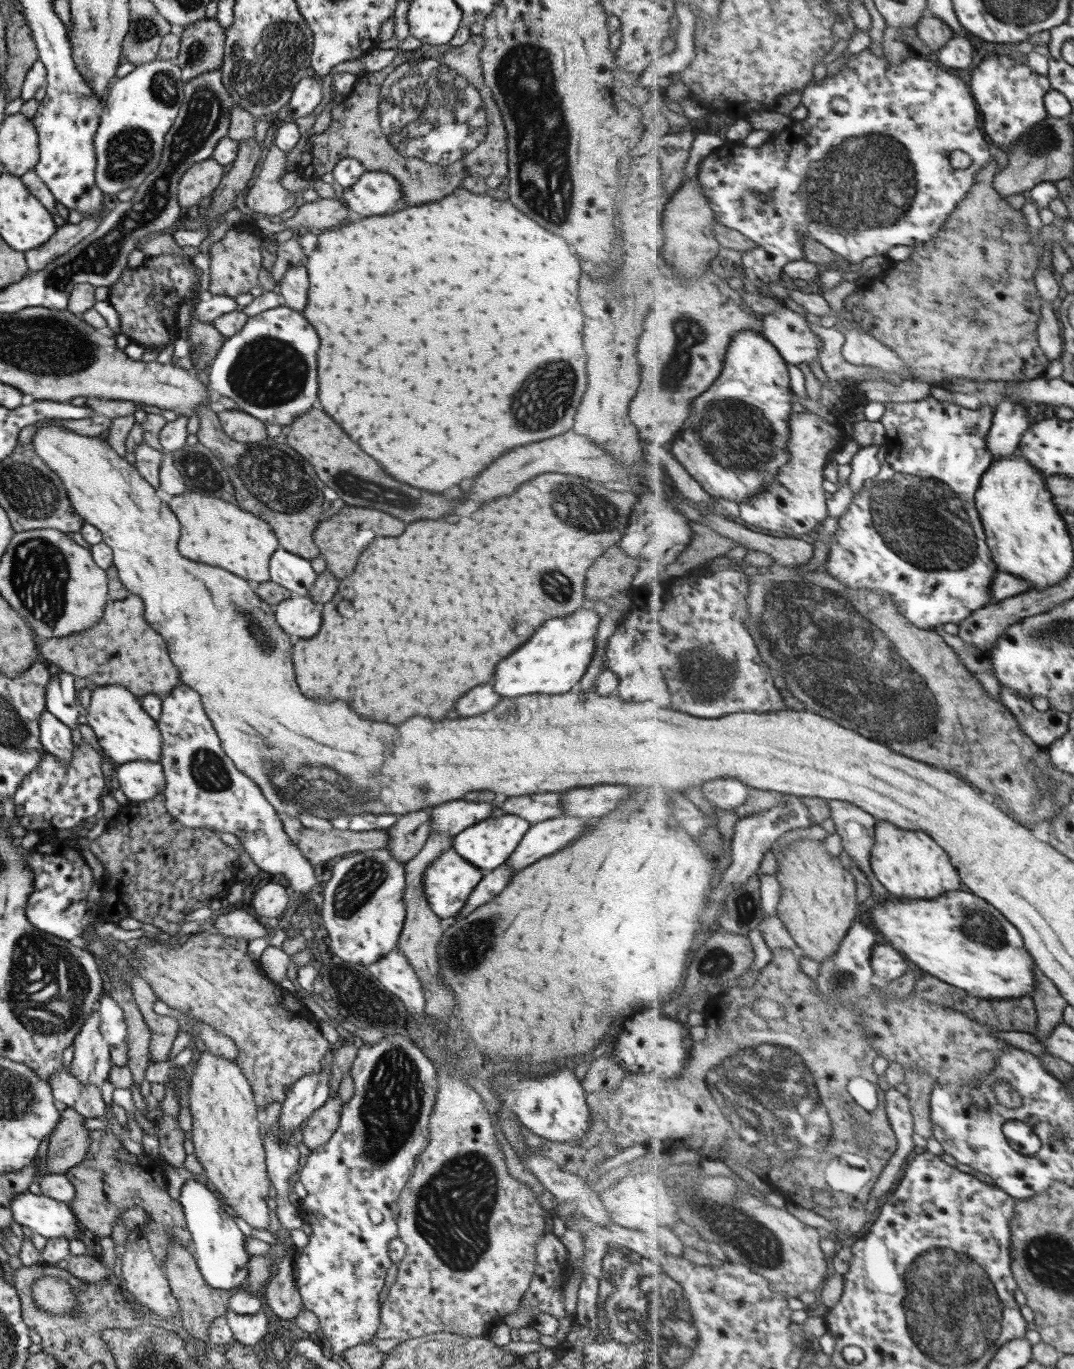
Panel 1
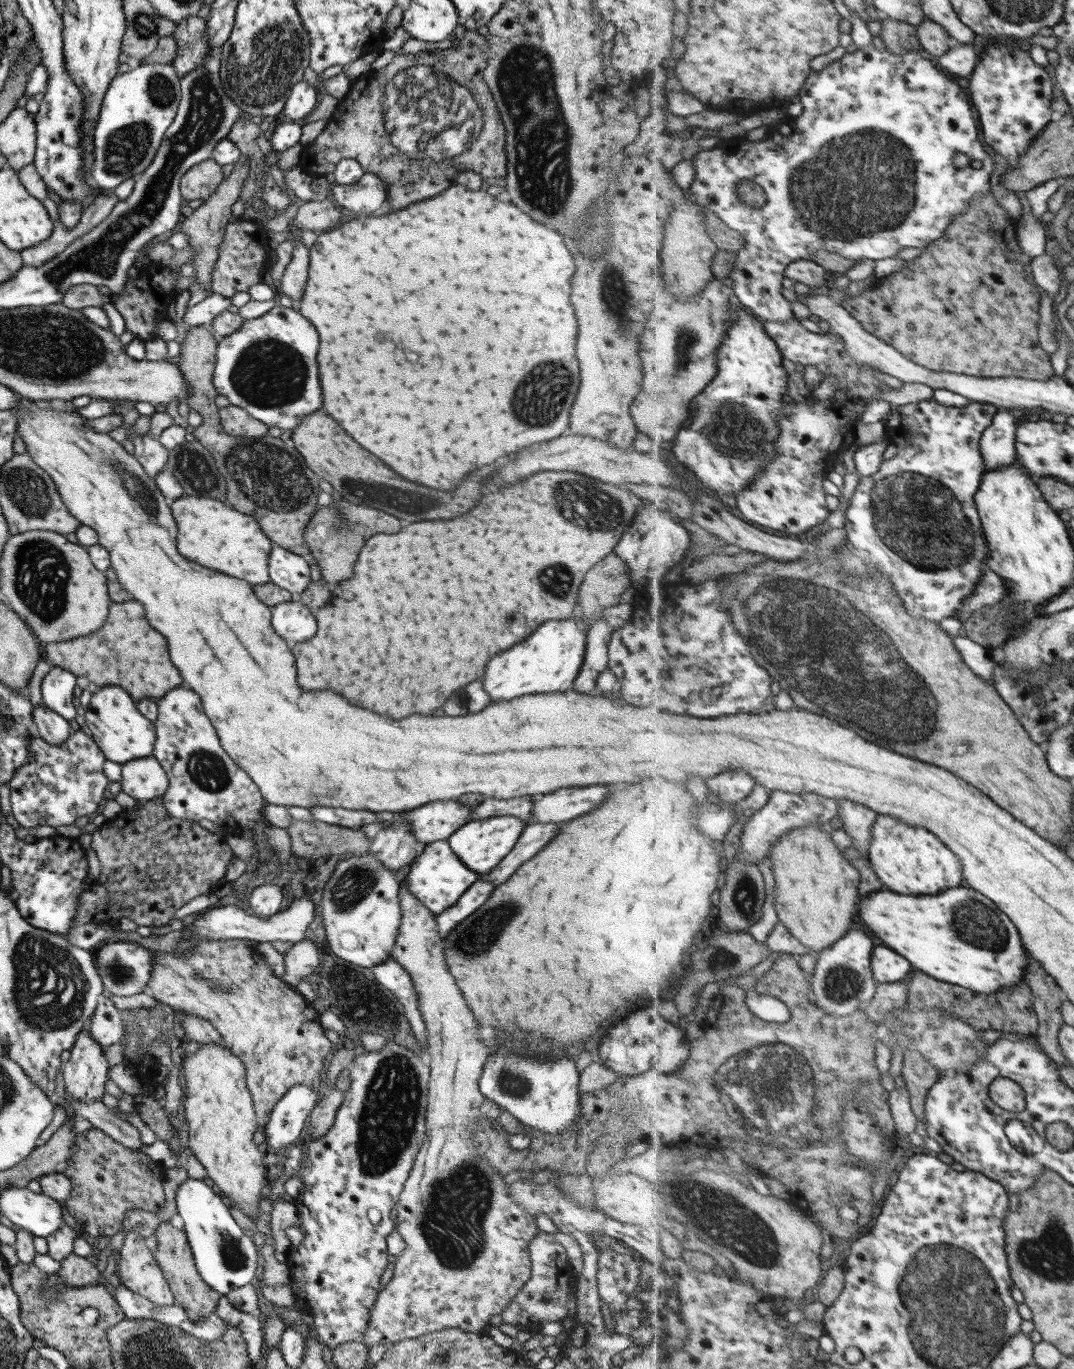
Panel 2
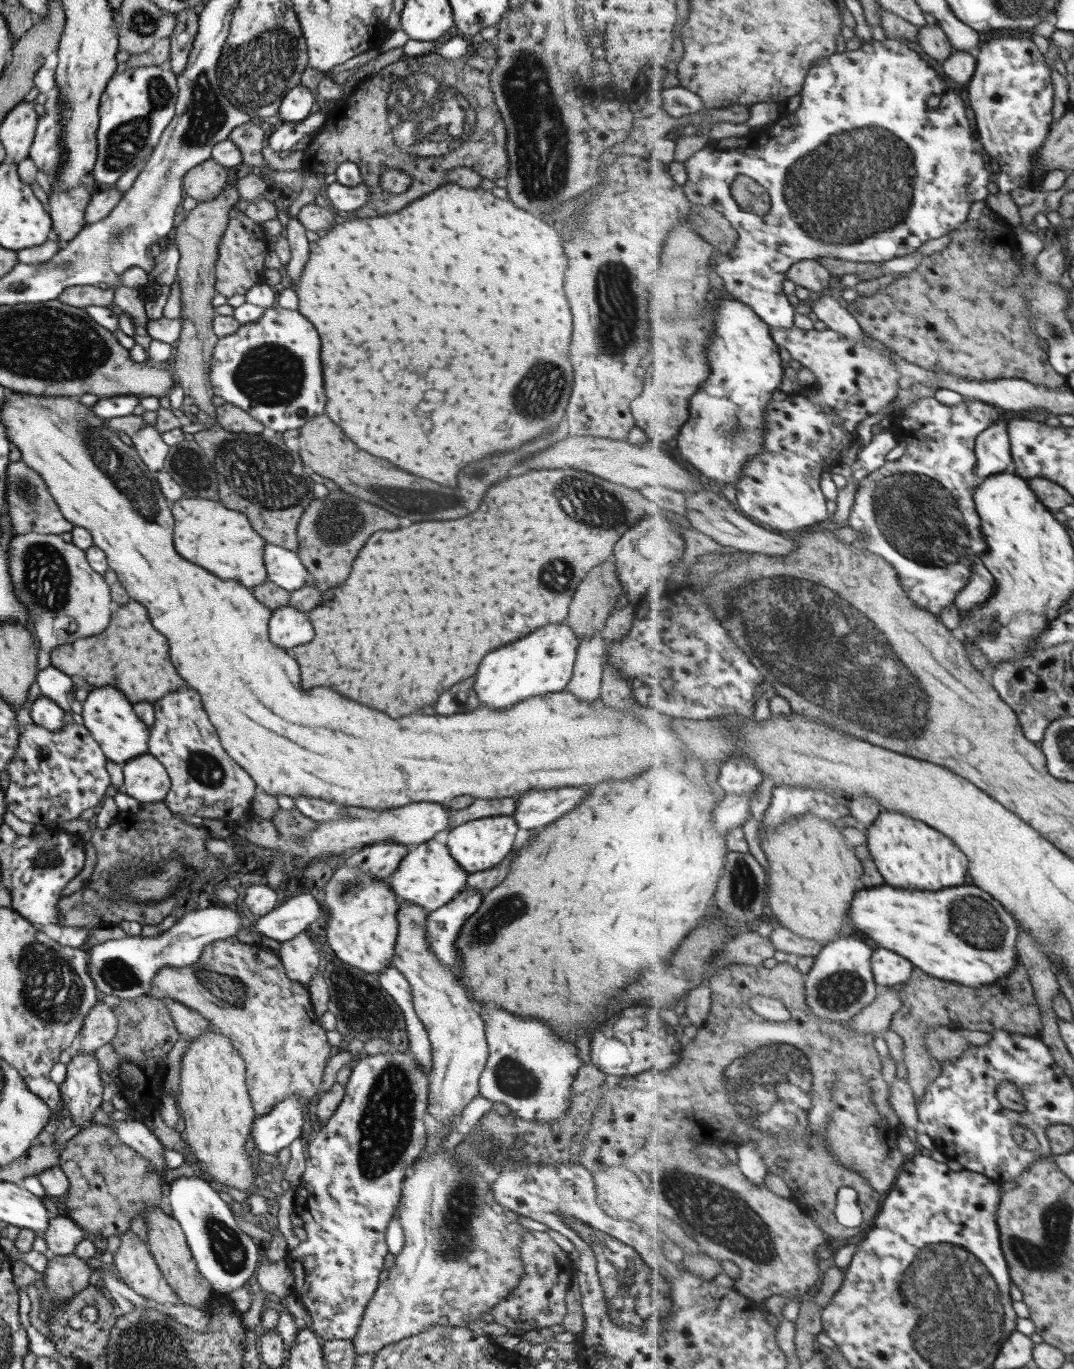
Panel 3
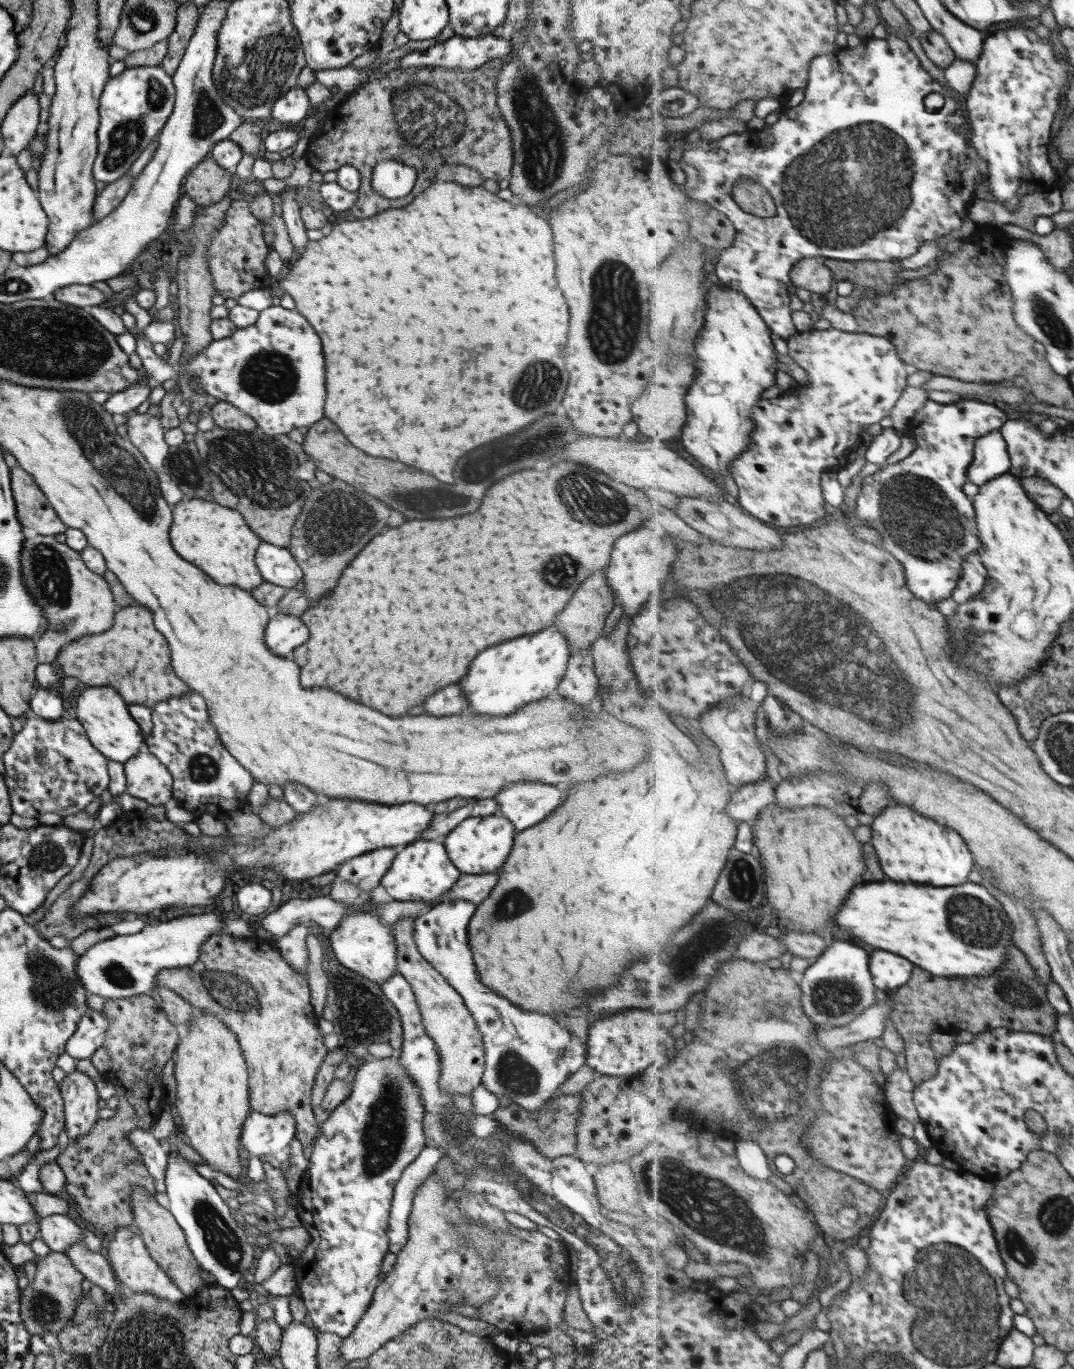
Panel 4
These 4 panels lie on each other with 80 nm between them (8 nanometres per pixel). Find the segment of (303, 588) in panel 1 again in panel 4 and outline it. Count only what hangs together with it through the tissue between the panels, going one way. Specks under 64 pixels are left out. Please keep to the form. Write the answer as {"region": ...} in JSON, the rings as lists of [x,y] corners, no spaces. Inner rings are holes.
{"region":[[[262,541],[255,554],[255,563],[264,581],[287,590],[303,577],[303,572],[288,548]]]}

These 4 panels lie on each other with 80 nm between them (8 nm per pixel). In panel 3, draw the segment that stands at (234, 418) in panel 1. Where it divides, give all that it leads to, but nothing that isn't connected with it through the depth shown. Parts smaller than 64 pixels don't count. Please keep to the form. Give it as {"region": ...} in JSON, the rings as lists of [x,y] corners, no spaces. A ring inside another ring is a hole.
{"region":[[[222,404],[215,410],[216,420],[221,427],[222,433],[227,434],[260,434],[264,425],[252,418],[245,410],[233,404]]]}

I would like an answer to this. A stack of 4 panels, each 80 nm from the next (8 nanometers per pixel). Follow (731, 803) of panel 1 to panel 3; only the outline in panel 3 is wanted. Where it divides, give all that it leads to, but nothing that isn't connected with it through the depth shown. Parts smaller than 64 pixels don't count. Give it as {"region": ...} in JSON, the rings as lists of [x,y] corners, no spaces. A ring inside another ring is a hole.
{"region":[[[741,756],[739,759],[732,758],[721,766],[719,785],[727,795],[756,791],[764,782],[765,776],[762,770],[758,770],[754,765],[754,760],[750,760],[748,756]]]}

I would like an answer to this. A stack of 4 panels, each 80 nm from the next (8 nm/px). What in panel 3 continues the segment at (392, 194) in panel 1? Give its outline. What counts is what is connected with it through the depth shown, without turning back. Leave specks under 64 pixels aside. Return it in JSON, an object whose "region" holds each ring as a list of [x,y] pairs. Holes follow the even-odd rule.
{"region":[[[336,181],[327,186],[326,196],[333,210],[348,212],[361,209],[369,203],[371,192],[368,192],[368,189],[363,182],[354,188],[348,188]]]}

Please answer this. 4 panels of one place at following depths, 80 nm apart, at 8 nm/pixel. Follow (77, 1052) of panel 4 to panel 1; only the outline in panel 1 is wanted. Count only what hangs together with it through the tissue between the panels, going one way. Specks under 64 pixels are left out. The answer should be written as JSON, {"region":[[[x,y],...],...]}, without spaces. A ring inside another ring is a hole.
{"region":[[[103,995],[96,1006],[100,1015],[100,1033],[109,1044],[124,1042],[128,1034],[128,1023],[120,1005],[109,995]]]}

